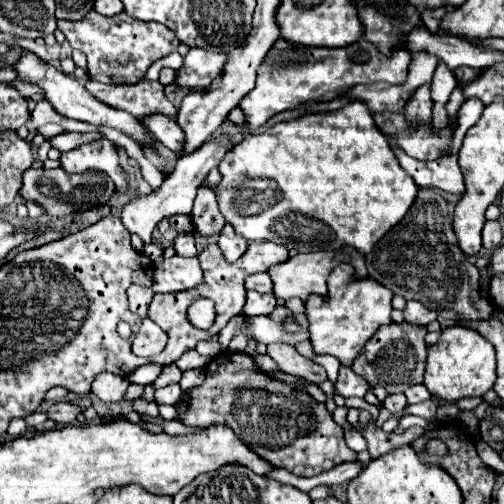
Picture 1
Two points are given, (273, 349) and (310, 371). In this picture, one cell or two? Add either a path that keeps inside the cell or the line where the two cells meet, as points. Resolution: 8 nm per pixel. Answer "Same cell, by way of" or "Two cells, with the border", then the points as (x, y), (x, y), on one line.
Same cell, by way of (291, 366)

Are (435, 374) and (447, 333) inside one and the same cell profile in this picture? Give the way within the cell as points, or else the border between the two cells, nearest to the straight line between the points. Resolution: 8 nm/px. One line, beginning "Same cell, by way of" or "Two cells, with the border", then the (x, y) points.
Same cell, by way of (434, 365)

